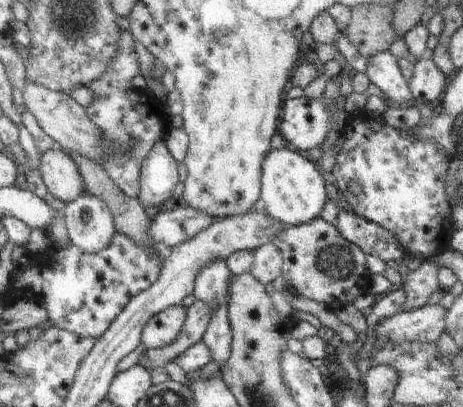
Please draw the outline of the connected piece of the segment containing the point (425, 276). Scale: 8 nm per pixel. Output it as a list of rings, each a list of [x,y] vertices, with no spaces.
[[[421,262],[417,270],[409,271],[405,276],[402,287],[407,295],[403,304],[405,311],[409,312],[426,306],[428,298],[440,290],[437,279],[439,268],[441,266],[435,262]]]

